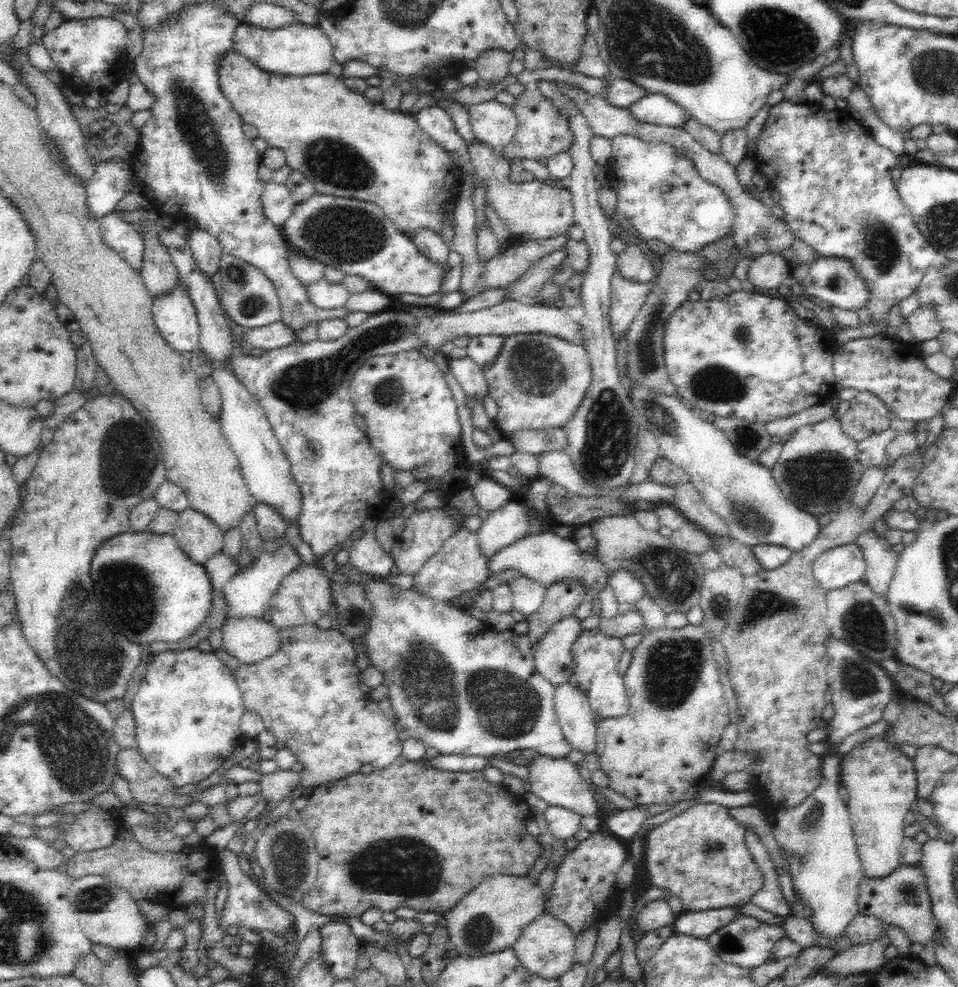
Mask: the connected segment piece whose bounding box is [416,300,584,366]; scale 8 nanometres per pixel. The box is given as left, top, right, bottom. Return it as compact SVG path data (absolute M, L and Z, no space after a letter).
M505 300L492 307L480 308L480 310L473 312L450 312L448 310L446 313L441 312L431 317L416 316L418 320L416 322L416 337L434 351L436 358L433 362L436 362L436 365L446 366L446 362L449 363L449 358L440 360L441 346L462 336L498 335L508 337L516 334L543 333L567 340L567 337L573 337L579 331L583 333L580 324L571 322L566 312L567 308L561 309L541 304L527 305L520 301Z

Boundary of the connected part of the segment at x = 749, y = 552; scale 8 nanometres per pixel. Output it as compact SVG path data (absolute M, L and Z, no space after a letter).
M709 535L711 548L720 554L722 562L734 566L744 576L752 576L764 572L762 563L758 562L753 546L742 544L731 535Z

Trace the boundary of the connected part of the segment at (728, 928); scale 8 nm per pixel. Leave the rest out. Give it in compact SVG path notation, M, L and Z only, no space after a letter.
M743 914L738 916L738 918L734 918L730 924L726 924L726 926L719 928L716 932L712 932L705 940L716 951L716 955L720 957L720 960L728 964L737 964L742 969L751 969L755 966L760 966L766 961L776 942L785 937L787 937L787 934L783 927L768 924Z

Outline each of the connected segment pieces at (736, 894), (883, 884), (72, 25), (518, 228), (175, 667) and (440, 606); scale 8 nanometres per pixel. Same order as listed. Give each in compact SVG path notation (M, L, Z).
M715 800L700 802L654 826L652 830L643 831L640 838L644 852L638 864L642 886L657 887L669 896L678 896L683 912L740 906L748 902L750 896L754 896L762 888L764 875L757 860L752 858L749 849L744 845L743 826L730 816L729 809Z
M918 862L915 866L900 865L894 872L890 872L886 878L867 878L863 876L858 886L857 903L859 912L879 918L888 926L897 926L907 934L908 939L914 943L921 943L924 948L933 948L934 931L938 929L932 914L931 900L926 889L926 875L922 871L922 865Z
M114 17L65 19L62 24L49 30L43 45L52 57L55 68L65 76L64 84L78 92L88 94L98 90L103 96L124 78L126 66L131 61L125 54L127 28Z
M483 141L467 142L475 170L475 179L485 186L485 203L498 214L498 218L506 224L511 237L506 245L522 244L526 240L554 238L569 231L573 220L573 202L571 192L566 187L556 188L546 181L534 179L529 182L510 181L511 161L504 157L499 148L494 149Z
M192 647L184 650L172 651L167 649L158 654L155 654L154 659L149 662L146 667L147 671L145 677L139 686L139 690L136 692L135 697L131 703L131 711L134 715L134 724L136 727L136 742L137 750L143 756L146 762L151 764L151 767L159 772L162 776L165 776L175 784L177 788L184 786L185 784L192 784L205 779L210 776L215 770L218 770L226 759L229 759L234 752L234 748L240 746L240 744L246 739L241 734L240 717L246 711L243 704L243 698L237 685L236 679L233 678L233 670L229 668L227 664L219 657L215 652L204 652L198 647Z
M366 573L369 578L367 582L360 584L363 588L368 603L372 605L371 615L366 632L361 636L365 661L377 668L383 676L383 684L388 686L387 696L390 698L392 708L399 721L402 730L406 730L409 736L420 740L426 747L434 747L442 754L458 754L462 756L484 756L492 757L497 753L506 756L513 750L524 750L531 748L537 754L552 758L564 758L572 750L568 739L564 737L564 731L560 726L553 701L555 686L536 672L534 657L532 654L533 644L528 635L517 634L513 629L507 631L496 631L490 628L480 619L470 615L464 608L454 607L452 601L440 601L426 595L420 595L416 589L402 590L398 586L386 582L385 579L372 573Z

